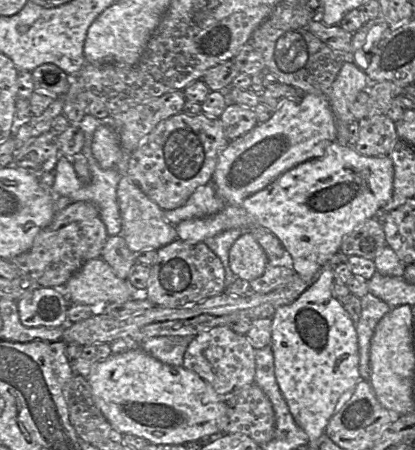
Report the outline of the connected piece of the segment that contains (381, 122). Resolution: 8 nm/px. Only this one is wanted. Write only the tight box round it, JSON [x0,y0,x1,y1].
[353,114,399,157]

